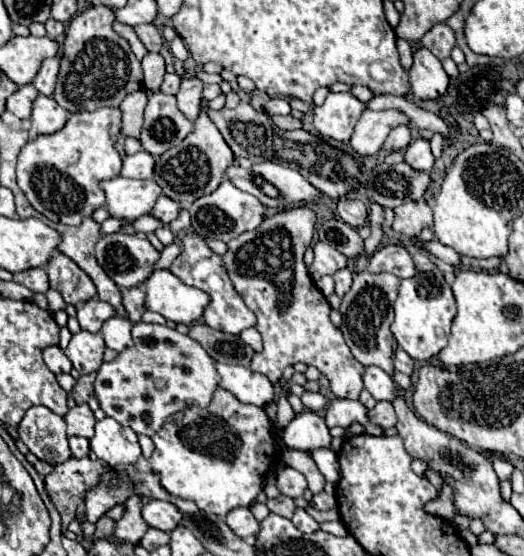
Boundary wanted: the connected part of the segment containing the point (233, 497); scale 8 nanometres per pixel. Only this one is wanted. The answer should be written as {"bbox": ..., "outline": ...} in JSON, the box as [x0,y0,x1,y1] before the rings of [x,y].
{"bbox":[149,389,277,517],"outline":[[[217,389],[207,409],[187,407],[165,421],[165,425],[151,437],[155,451],[149,457],[151,469],[159,473],[163,489],[167,493],[193,501],[205,513],[225,517],[235,507],[251,507],[257,495],[263,491],[265,477],[273,467],[273,455],[277,455],[275,429],[269,423],[267,411],[257,405],[241,403],[233,393]]]}

